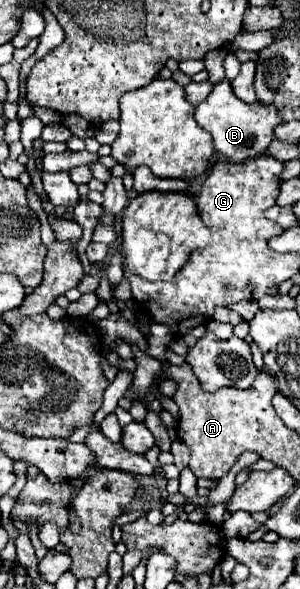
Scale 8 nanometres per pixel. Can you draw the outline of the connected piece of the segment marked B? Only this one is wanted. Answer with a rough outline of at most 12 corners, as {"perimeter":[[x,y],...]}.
{"perimeter":[[228,80],[196,108],[216,152],[262,156],[284,124],[274,106],[246,104]]}

